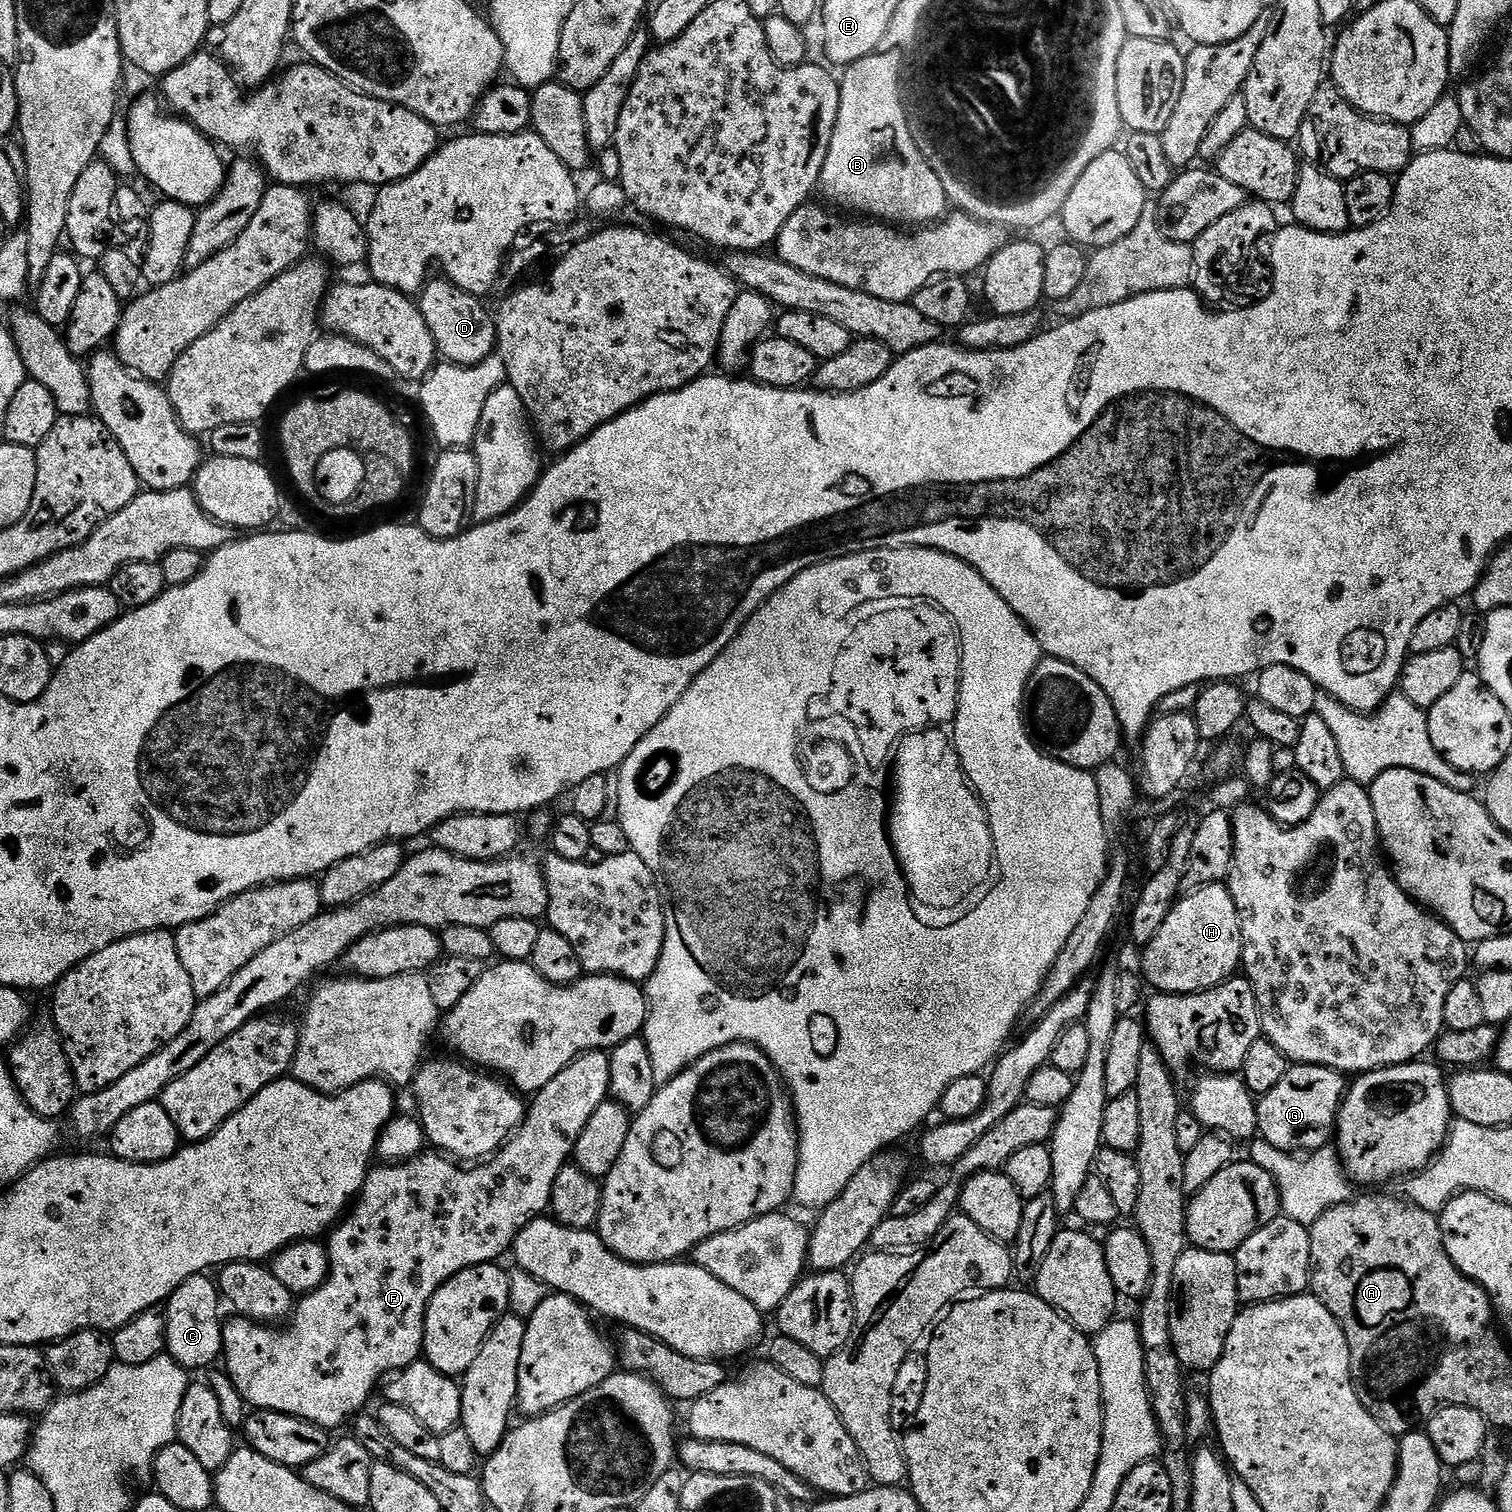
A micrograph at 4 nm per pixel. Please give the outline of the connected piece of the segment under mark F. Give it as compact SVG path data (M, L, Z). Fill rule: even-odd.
M604 1050L586 1052L568 1064L566 1070L562 1070L562 1074L555 1076L548 1085L531 1097L532 1104L530 1100L526 1108L524 1123L520 1125L512 1139L487 1162L480 1162L475 1166L461 1166L449 1159L447 1155L428 1150L403 1164L384 1164L376 1169L373 1167L365 1175L364 1185L360 1187L360 1195L351 1205L350 1211L327 1233L326 1247L330 1271L326 1282L322 1286L318 1286L318 1290L307 1292L305 1296L299 1297L295 1301L294 1311L283 1326L258 1324L254 1320L243 1318L232 1318L232 1321L227 1321L224 1324L222 1364L229 1378L234 1382L234 1386L238 1386L244 1403L256 1410L297 1416L303 1420L309 1420L311 1424L335 1430L339 1424L347 1425L353 1417L365 1411L364 1403L371 1398L376 1383L378 1383L378 1388L385 1378L391 1377L401 1368L409 1368L413 1362L421 1359L424 1351L424 1315L428 1309L428 1299L451 1276L458 1274L463 1268L473 1268L479 1264L491 1264L499 1261L501 1259L499 1256L507 1248L509 1251L515 1245L516 1235L532 1220L541 1219L549 1211L554 1190L554 1178L558 1178L558 1170L562 1170L562 1166L569 1163L574 1152L574 1145L578 1142L582 1130L586 1130L586 1122L590 1122L590 1114L594 1114L594 1110L598 1110L598 1106L602 1106L605 1100L609 1099L610 1062L608 1058L609 1053Z

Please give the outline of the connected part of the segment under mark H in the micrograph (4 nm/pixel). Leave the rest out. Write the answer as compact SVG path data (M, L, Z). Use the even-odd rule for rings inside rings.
M1223 883L1205 884L1202 888L1181 895L1170 910L1170 918L1162 922L1162 930L1154 934L1154 942L1143 949L1144 976L1156 987L1160 994L1183 994L1186 992L1205 992L1223 984L1241 967L1244 941L1240 938L1240 911L1234 906L1234 898Z

